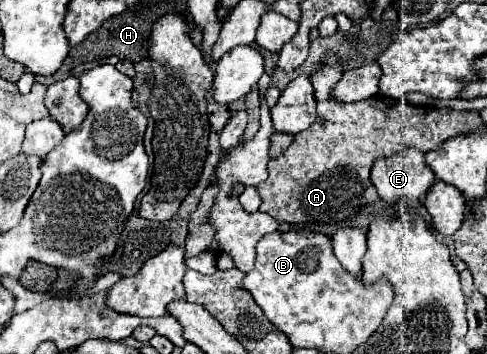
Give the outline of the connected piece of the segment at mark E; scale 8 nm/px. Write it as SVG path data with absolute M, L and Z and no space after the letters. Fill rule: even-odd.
M405 147L403 151L391 155L391 157L381 157L373 163L371 169L371 181L379 193L379 197L385 203L397 203L397 201L407 201L411 205L415 205L419 199L425 197L427 189L435 183L435 175L433 171L427 167L425 163L425 153L419 149L411 149Z

